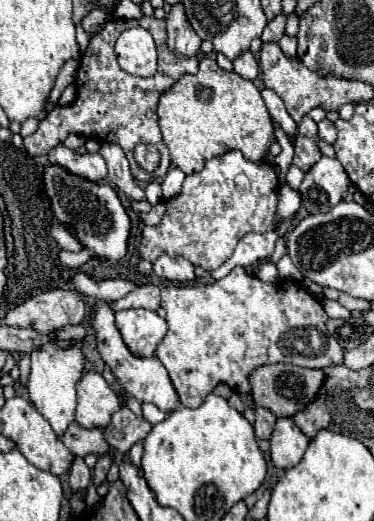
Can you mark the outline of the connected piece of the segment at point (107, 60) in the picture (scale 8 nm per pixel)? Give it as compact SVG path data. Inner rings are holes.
M141 16L139 20L111 20L105 24L103 32L99 32L97 36L91 38L89 48L80 57L76 78L77 100L69 106L55 106L47 114L47 118L41 120L37 132L23 138L23 146L29 152L29 156L43 156L43 154L49 154L57 144L61 144L69 134L79 134L83 138L97 138L99 142L107 142L111 138L111 142L119 144L125 150L125 156L131 164L131 174L135 180L141 180L141 182L161 180L169 170L169 150L161 140L155 106L157 106L157 100L163 90L167 90L183 74L195 74L197 66L199 66L199 60L195 56L187 58L187 56L177 56L175 52L169 52L165 20L147 18L147 16ZM133 26L147 28L151 32L151 36L155 38L157 54L159 54L159 68L157 68L157 74L151 78L131 76L125 70L115 68L113 44L125 28L133 28ZM169 74L175 74L175 80ZM139 142L155 144L161 152L161 164L151 174L143 172L133 160L133 148Z

